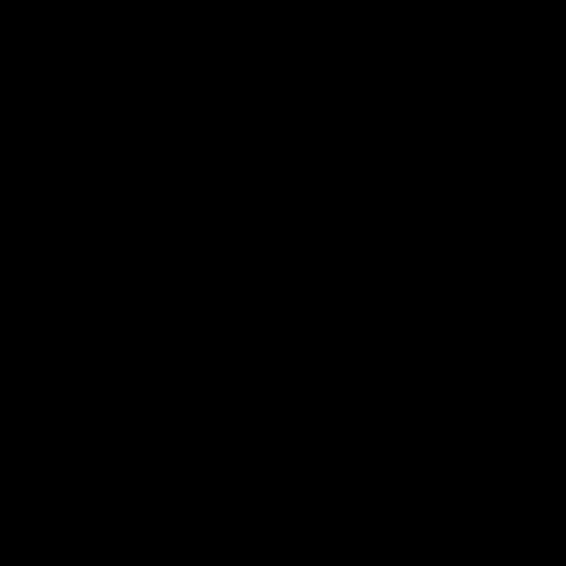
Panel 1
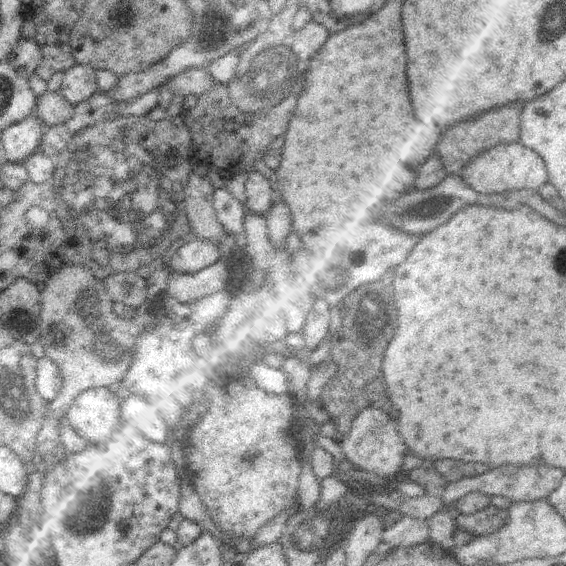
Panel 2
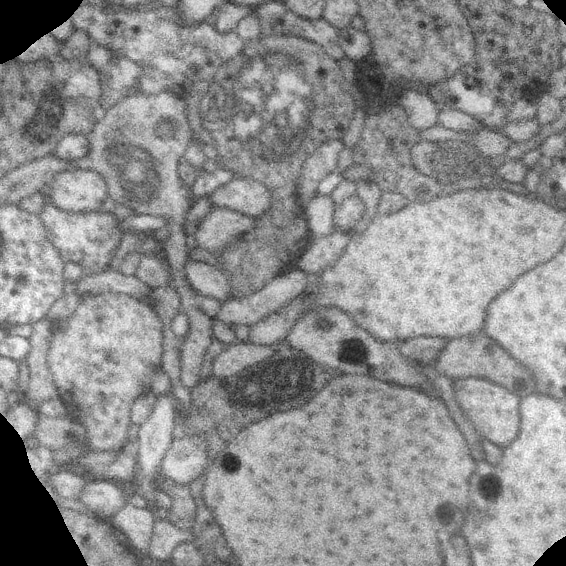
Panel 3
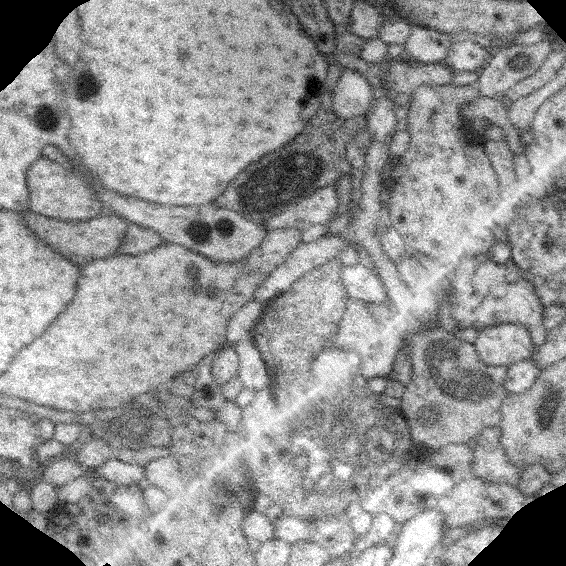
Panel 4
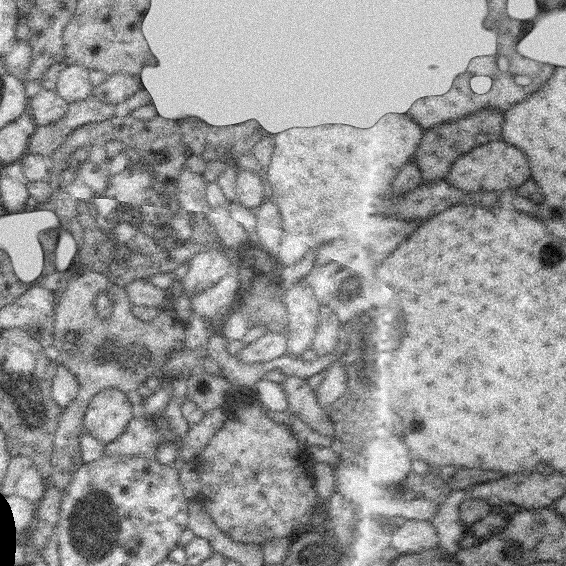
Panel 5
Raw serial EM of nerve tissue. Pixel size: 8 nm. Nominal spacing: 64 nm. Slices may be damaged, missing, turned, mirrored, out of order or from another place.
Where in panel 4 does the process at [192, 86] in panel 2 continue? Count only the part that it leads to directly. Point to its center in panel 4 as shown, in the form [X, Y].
[162, 473]

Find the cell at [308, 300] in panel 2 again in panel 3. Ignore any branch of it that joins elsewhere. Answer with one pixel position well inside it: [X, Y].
[292, 284]

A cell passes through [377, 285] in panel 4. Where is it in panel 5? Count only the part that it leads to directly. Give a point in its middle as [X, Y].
[271, 346]

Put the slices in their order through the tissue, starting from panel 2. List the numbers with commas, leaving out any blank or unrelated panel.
2, 5, 3, 4

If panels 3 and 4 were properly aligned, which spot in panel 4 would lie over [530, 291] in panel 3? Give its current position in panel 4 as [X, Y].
[32, 316]

